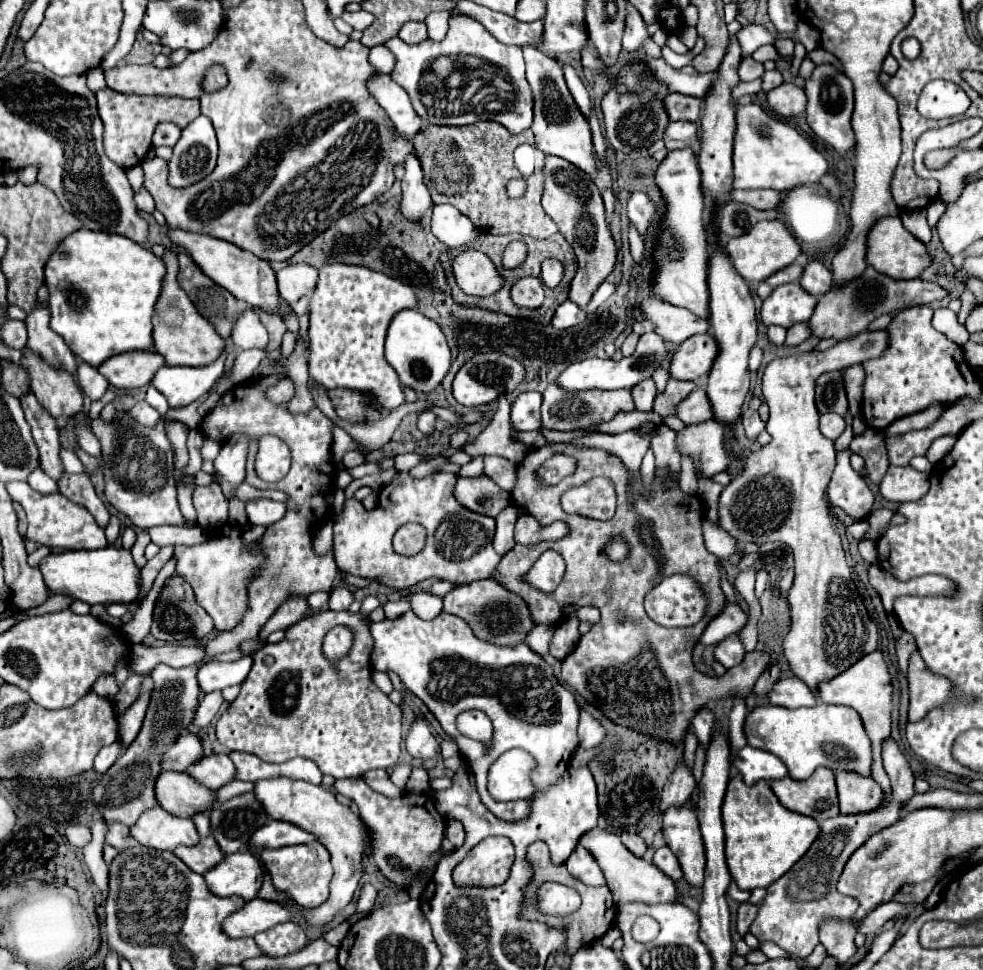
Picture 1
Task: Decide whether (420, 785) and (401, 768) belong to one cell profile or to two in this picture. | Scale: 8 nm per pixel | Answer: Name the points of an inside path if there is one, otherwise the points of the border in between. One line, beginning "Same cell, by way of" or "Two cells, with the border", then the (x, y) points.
Two cells, with the border (404, 791), (404, 789), (406, 788), (406, 784), (409, 780), (409, 777), (412, 774), (412, 771), (415, 769), (415, 765)

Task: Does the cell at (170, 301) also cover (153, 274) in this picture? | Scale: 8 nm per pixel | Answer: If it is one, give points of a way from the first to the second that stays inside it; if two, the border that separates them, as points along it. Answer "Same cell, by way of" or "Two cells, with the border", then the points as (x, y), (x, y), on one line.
Two cells, with the border (155, 352), (153, 316), (156, 312), (158, 299), (161, 297), (167, 273), (163, 258)

